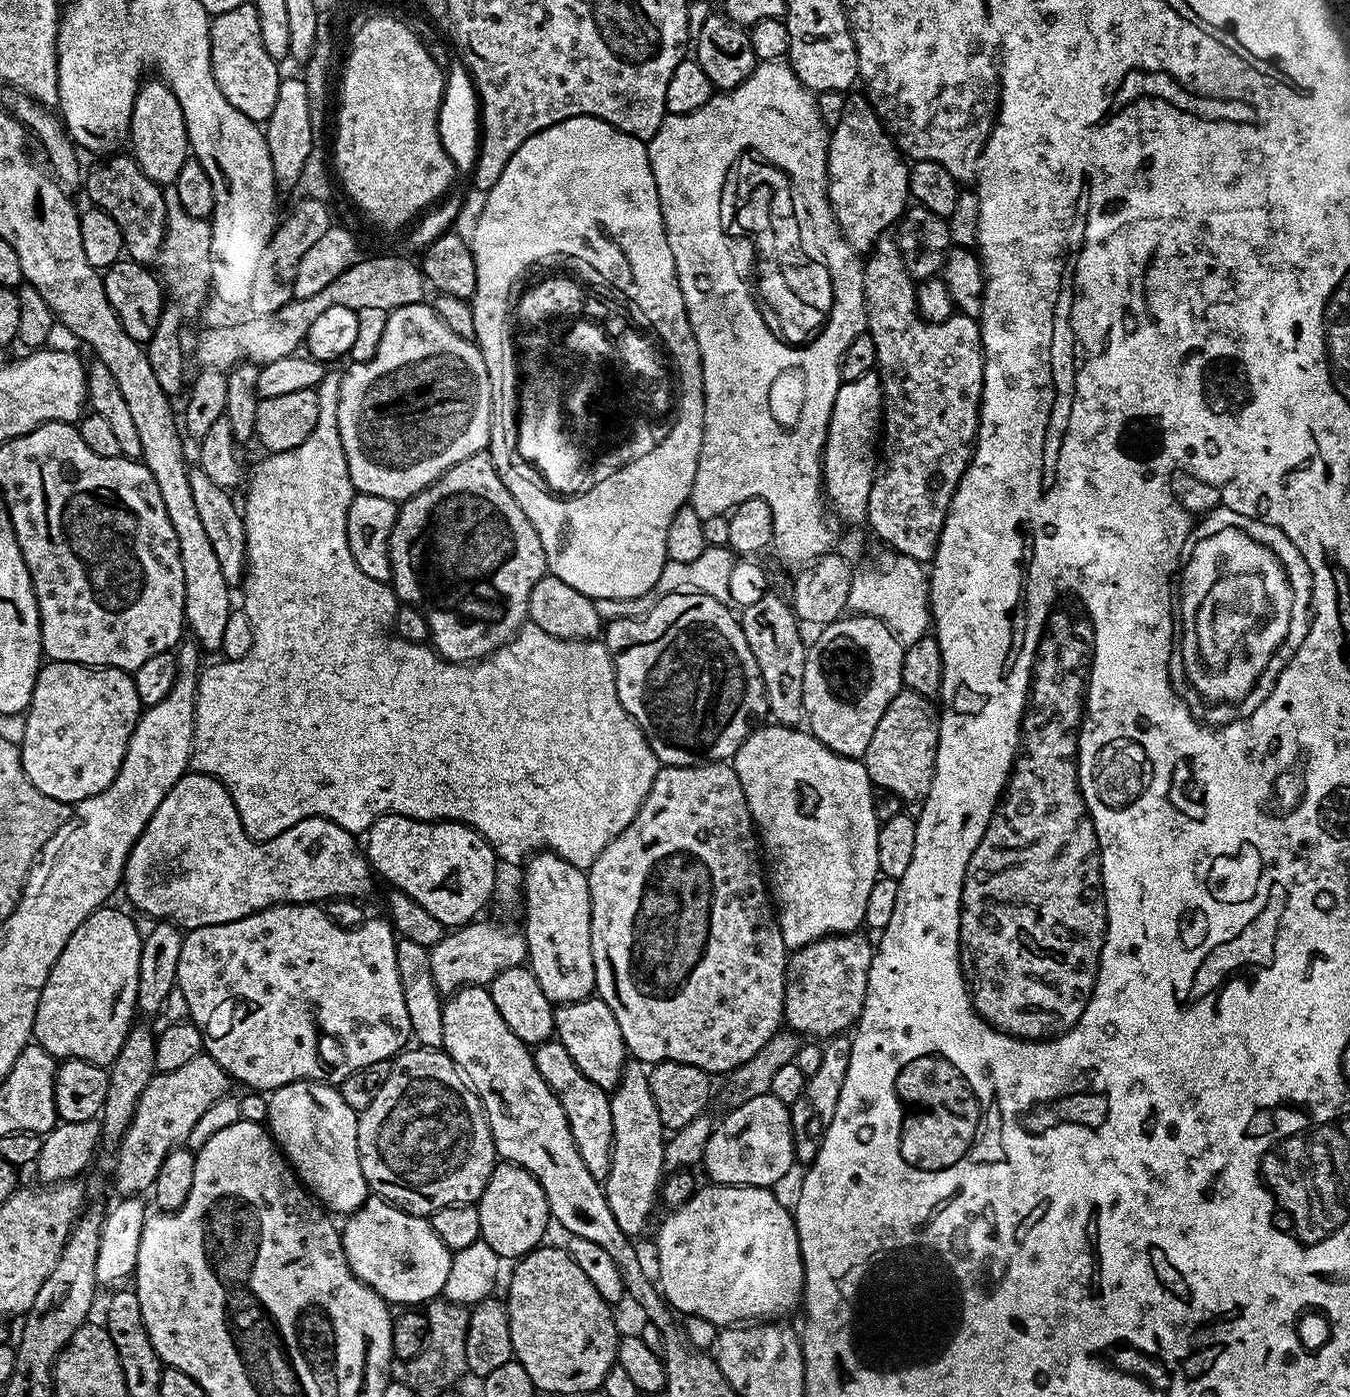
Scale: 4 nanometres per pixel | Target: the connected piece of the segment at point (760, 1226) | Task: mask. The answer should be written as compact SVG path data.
M709 1183L708 1188L697 1187L696 1193L686 1202L686 1206L677 1208L667 1213L668 1217L660 1224L656 1232L656 1268L660 1271L658 1276L658 1287L663 1299L677 1313L684 1312L685 1317L700 1316L709 1320L717 1326L736 1326L741 1322L756 1322L761 1318L784 1318L787 1312L792 1312L801 1307L804 1294L804 1263L800 1253L800 1239L796 1229L796 1217L788 1208L775 1196L772 1188L739 1188L737 1184L713 1184Z

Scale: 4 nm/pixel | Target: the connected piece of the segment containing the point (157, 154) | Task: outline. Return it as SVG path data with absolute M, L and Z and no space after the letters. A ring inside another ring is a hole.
M148 78L141 83L134 98L128 134L132 144L131 155L135 157L142 173L161 186L175 185L179 171L190 158L188 131L182 106L178 106L178 98L174 98L172 89L163 80Z

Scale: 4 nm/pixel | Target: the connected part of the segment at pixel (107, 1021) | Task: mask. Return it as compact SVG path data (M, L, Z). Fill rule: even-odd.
M105 906L99 908L97 912L91 912L86 918L86 922L82 922L82 926L78 926L78 930L74 930L74 934L70 934L70 942L66 942L66 946L62 950L62 954L58 954L58 962L50 970L50 974L46 978L46 986L40 995L38 1002L38 1010L34 1018L34 1026L32 1027L32 1035L35 1043L43 1046L51 1056L57 1058L71 1058L74 1060L85 1060L91 1064L101 1066L111 1066L116 1055L122 1050L124 1040L128 1036L128 1029L133 1027L134 1013L136 1012L136 991L138 990L138 962L140 961L140 942L142 939L141 929L136 929L136 924L124 912L119 912L113 906Z

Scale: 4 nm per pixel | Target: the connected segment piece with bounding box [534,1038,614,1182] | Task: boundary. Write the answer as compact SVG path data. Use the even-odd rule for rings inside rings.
M553 1038L535 1045L534 1055L538 1074L542 1074L566 1114L570 1134L574 1134L574 1146L578 1146L578 1154L582 1154L582 1162L586 1162L586 1170L590 1170L590 1174L594 1174L594 1178L602 1182L610 1174L612 1161L614 1122L610 1118L609 1093L590 1082L590 1078L586 1078L586 1074L582 1074L582 1070L574 1066L574 1058L566 1054L566 1046L562 1046L559 1040Z

